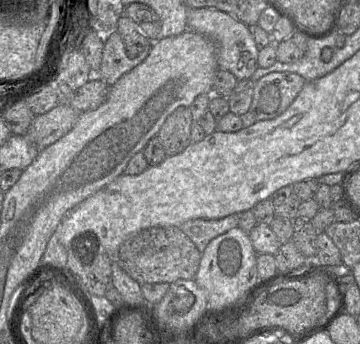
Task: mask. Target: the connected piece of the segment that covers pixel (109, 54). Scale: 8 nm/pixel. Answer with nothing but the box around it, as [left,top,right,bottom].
[97,31,151,87]

